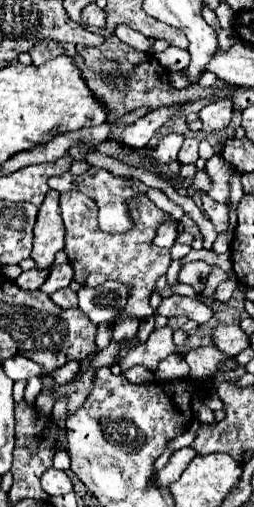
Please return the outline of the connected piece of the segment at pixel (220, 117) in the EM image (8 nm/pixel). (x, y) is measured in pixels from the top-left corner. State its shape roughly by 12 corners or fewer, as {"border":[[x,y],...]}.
{"border":[[229,98],[207,104],[199,118],[203,132],[219,132],[231,122]]}

